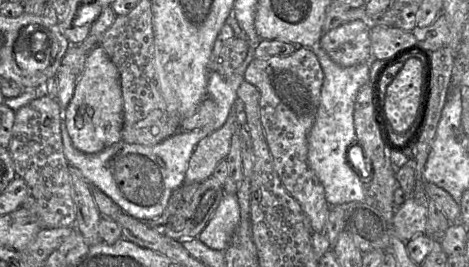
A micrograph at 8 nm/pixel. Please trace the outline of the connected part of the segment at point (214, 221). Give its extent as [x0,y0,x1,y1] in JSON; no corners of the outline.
[198,193,240,251]

